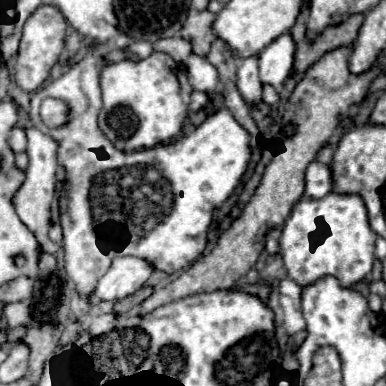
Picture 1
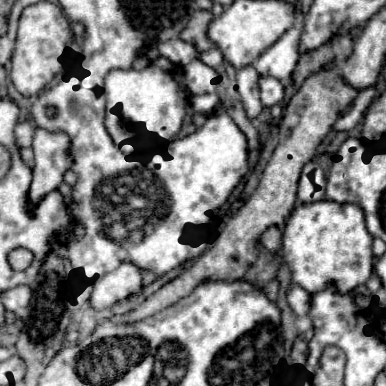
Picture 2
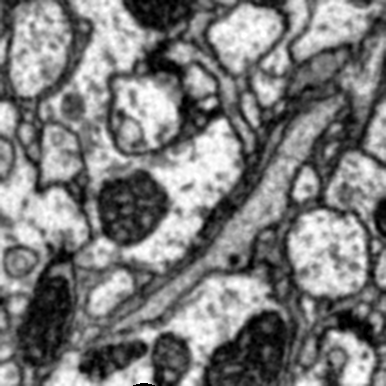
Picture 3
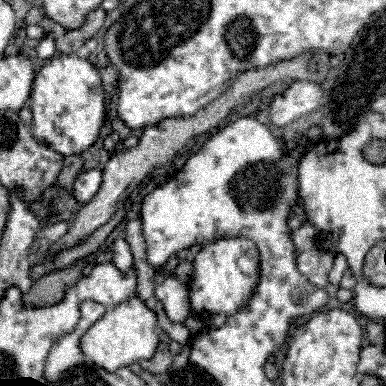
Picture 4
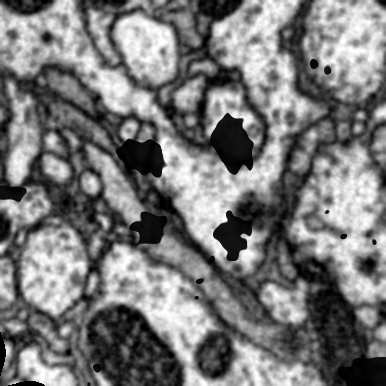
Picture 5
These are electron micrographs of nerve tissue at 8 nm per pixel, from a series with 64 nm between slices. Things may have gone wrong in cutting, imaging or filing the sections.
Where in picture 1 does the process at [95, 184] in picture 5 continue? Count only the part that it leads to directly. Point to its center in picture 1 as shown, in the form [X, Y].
[318, 178]

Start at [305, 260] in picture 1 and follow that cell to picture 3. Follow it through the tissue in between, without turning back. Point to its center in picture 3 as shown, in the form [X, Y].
[329, 251]

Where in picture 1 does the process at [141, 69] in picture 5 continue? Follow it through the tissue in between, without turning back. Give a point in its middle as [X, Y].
[249, 23]

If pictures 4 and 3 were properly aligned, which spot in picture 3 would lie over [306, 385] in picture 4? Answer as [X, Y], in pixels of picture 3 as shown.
[52, 21]

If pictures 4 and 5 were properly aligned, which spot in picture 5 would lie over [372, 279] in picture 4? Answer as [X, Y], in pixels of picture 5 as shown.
[382, 136]

